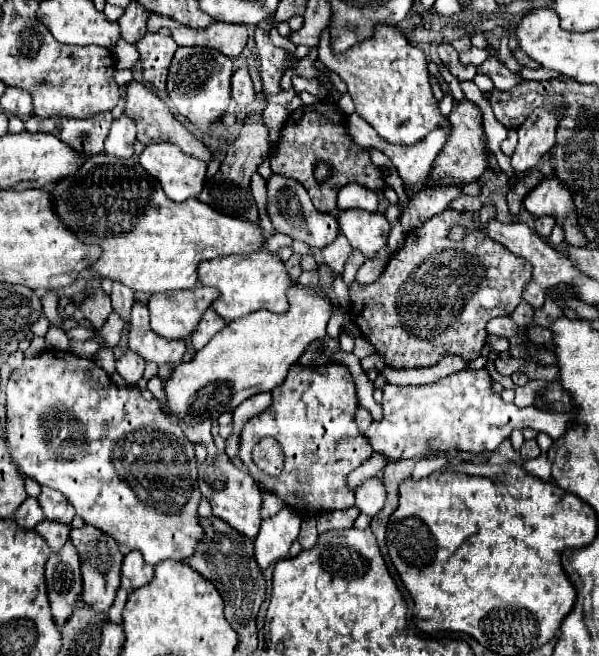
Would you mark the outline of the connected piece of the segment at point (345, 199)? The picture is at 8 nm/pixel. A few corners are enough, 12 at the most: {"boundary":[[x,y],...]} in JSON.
{"boundary":[[358,184],[338,192],[338,208],[378,212],[378,194]]}

